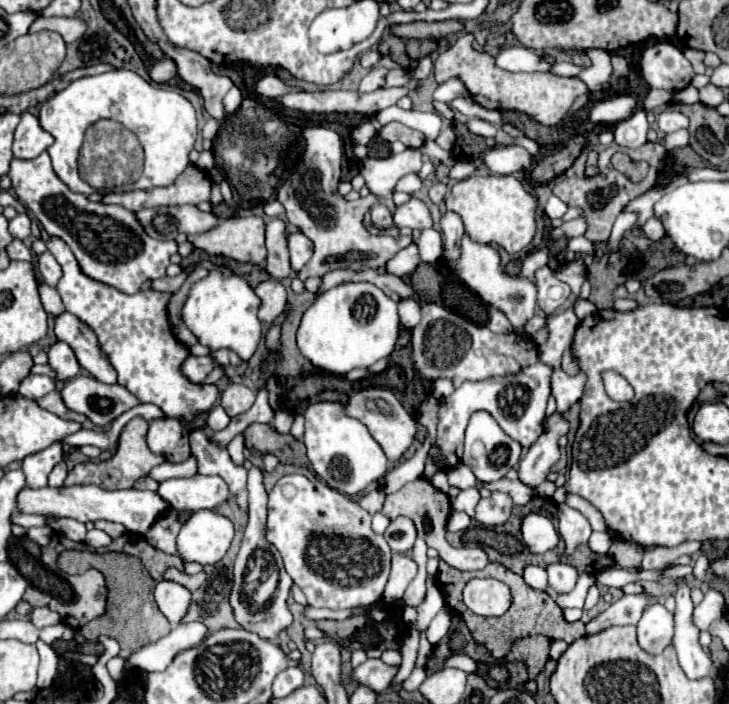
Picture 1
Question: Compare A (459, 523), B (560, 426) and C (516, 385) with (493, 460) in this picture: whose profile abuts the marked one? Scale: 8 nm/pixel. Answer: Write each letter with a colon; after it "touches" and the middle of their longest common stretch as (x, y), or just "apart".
A: apart
B: touches (519, 458)
C: touches (498, 425)

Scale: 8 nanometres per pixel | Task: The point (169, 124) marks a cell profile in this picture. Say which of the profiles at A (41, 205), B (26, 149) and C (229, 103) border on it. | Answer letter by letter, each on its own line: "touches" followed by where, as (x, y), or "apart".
A: touches (60, 178)
B: touches (45, 130)
C: apart

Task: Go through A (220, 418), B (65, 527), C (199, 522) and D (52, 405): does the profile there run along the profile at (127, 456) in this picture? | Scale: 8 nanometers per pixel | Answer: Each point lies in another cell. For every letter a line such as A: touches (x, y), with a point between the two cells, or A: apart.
A: apart
B: apart
C: apart
D: apart

